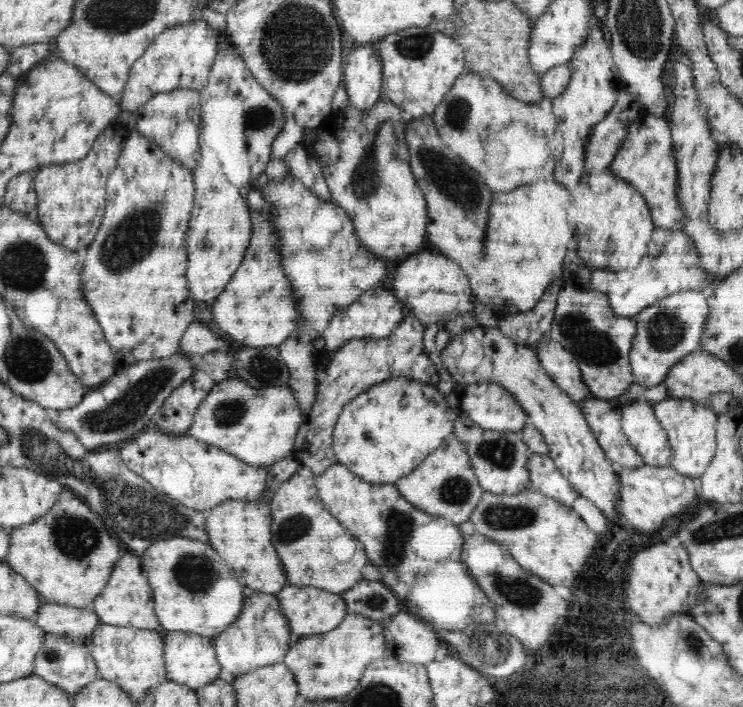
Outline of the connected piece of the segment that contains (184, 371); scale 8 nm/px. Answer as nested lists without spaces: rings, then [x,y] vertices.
[[[180,352],[158,360],[140,360],[115,373],[111,379],[88,389],[80,404],[57,411],[55,425],[69,430],[89,451],[106,448],[108,444],[130,438],[152,428],[153,416],[177,386],[193,373],[194,362]]]

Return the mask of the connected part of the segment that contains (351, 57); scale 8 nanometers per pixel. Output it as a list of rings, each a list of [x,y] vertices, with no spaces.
[[[357,44],[346,56],[342,84],[348,94],[349,106],[370,110],[382,97],[382,65],[375,45]]]

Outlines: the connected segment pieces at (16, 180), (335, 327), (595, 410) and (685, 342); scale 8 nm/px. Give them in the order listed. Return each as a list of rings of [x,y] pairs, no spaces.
[[[26,171],[11,178],[4,195],[4,205],[16,213],[26,214],[37,206],[34,173]]]
[[[382,286],[365,290],[352,304],[337,309],[324,328],[326,351],[338,351],[353,339],[384,339],[396,330],[400,320],[404,318],[406,306],[401,304],[391,290]]]
[[[590,397],[579,402],[579,409],[616,472],[645,464],[623,433],[622,406],[617,398],[609,401]]]
[[[700,290],[676,291],[644,308],[633,318],[636,334],[629,354],[635,382],[644,387],[659,385],[672,366],[701,347],[701,334],[709,313],[706,294]]]

